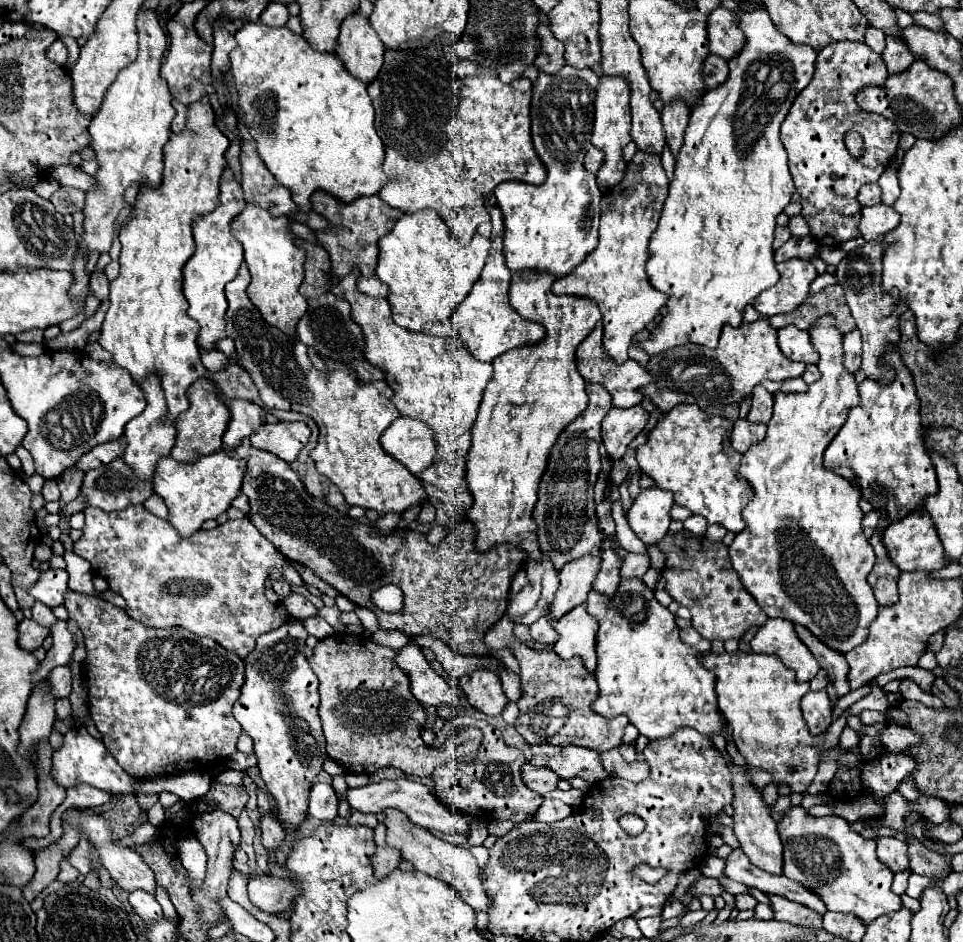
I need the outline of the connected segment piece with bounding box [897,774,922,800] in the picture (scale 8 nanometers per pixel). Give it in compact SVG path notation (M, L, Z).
M907 774L906 777L899 783L897 790L909 800L915 800L916 798L922 796L916 788L910 774Z

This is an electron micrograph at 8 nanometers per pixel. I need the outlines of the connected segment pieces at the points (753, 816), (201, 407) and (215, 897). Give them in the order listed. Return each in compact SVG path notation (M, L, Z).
M733 761L727 763L729 771L731 771L731 785L733 785L733 793L735 793L735 801L733 801L733 809L735 809L735 835L741 843L741 849L747 853L747 857L751 859L753 865L757 865L759 869L773 873L773 875L781 875L783 869L783 845L777 833L777 823L771 817L771 811L763 799L763 791L759 787L753 785L751 781L751 773L747 767L737 765Z
M207 377L197 379L189 387L187 397L189 397L191 407L175 423L177 443L175 443L173 451L171 451L171 457L191 463L191 461L199 459L201 455L209 455L209 453L215 453L215 451L223 449L221 439L223 439L223 435L227 431L227 425L231 421L231 411L227 407L227 399L223 397L223 393L219 391L219 387L215 387L215 381L207 379Z
M211 811L211 813L195 815L193 827L199 827L195 831L195 835L201 843L205 843L205 849L209 853L209 869L207 869L207 875L203 879L203 885L199 885L195 893L191 893L191 899L201 907L197 915L203 923L211 923L211 925L229 923L231 925L229 917L225 915L223 907L219 905L219 899L227 897L227 881L229 881L229 873L231 873L231 859L233 859L233 851L239 845L239 835L241 833L239 833L239 827L237 827L237 819L231 817L225 811Z

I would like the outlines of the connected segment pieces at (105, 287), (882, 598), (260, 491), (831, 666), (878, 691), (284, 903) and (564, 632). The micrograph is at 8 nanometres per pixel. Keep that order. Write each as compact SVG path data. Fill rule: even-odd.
M93 271L89 285L91 285L91 291L95 293L95 297L99 301L107 301L107 297L109 297L109 279L105 277L105 273Z
M881 533L879 535L873 535L871 537L871 545L875 549L875 555L877 555L877 561L875 561L875 567L871 569L867 581L875 593L875 599L881 607L889 607L897 601L897 579L899 579L899 569L889 561L887 557L887 551L881 543Z
M249 439L239 445L239 449L231 449L235 457L247 459L247 471L243 477L241 491L249 497L251 511L249 519L259 529L259 533L269 539L287 559L309 567L317 577L327 581L331 587L335 587L341 595L345 595L349 601L353 601L359 607L371 609L379 617L381 629L397 629L405 635L431 635L435 639L445 641L453 651L459 651L463 655L485 655L485 643L483 635L489 627L493 627L507 611L509 605L509 587L515 577L515 573L521 569L527 553L511 543L499 543L497 547L491 547L491 551L477 551L475 549L475 525L469 519L463 519L447 533L447 537L439 545L431 545L427 541L427 535L421 531L405 529L405 531L393 531L389 535L379 535L369 523L355 521L349 515L341 515L335 511L333 505L329 505L321 497L313 497L303 487L301 477L289 467L287 461L281 461L279 457L251 447ZM393 583L403 589L405 593L405 607L399 613L385 613L379 607L371 603L371 593L381 587Z
M795 625L801 641L809 647L809 651L815 655L817 663L827 671L827 675L831 677L831 685L835 687L837 695L847 695L851 691L849 687L849 665L847 665L847 659L845 655L841 655L839 651L823 645L815 635L811 635L811 631L807 631L805 627L799 627Z
M707 653L701 659L709 671L715 673L717 683L717 697L719 709L727 717L737 751L747 759L749 767L767 771L773 783L785 783L795 793L805 793L807 787L813 783L815 773L819 769L821 753L827 749L837 747L839 735L846 726L846 716L859 715L863 710L885 712L890 704L881 687L874 684L873 691L854 703L840 718L831 723L831 727L821 735L811 735L805 719L799 709L801 697L809 691L809 683L797 683L795 673L773 655L759 655L759 653Z
M253 875L247 885L249 901L265 913L283 913L291 907L299 887L291 879L277 879L273 875Z
M585 605L573 607L567 611L561 619L553 619L551 625L559 633L557 643L553 645L553 651L565 657L565 653L579 655L583 659L583 665L589 671L595 671L597 657L595 657L595 633L597 633L597 621L591 617L585 609Z

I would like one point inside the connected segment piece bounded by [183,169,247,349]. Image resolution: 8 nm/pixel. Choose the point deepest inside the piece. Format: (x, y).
(219, 255)

